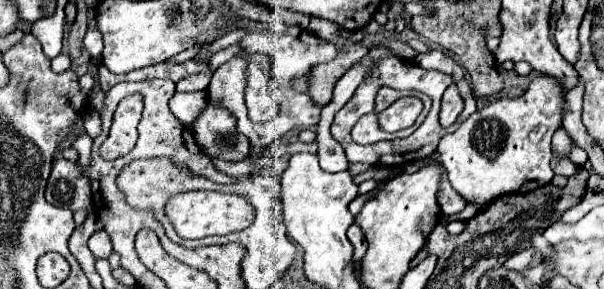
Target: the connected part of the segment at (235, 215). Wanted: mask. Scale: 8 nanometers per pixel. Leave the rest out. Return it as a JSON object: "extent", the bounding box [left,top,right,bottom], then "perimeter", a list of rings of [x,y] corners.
{"extent":[167,191,255,239],"perimeter":[[[189,191],[175,195],[167,207],[167,217],[171,219],[175,231],[185,239],[201,239],[209,235],[227,235],[243,231],[255,219],[255,209],[247,197],[235,193],[217,193],[217,191]]]}

